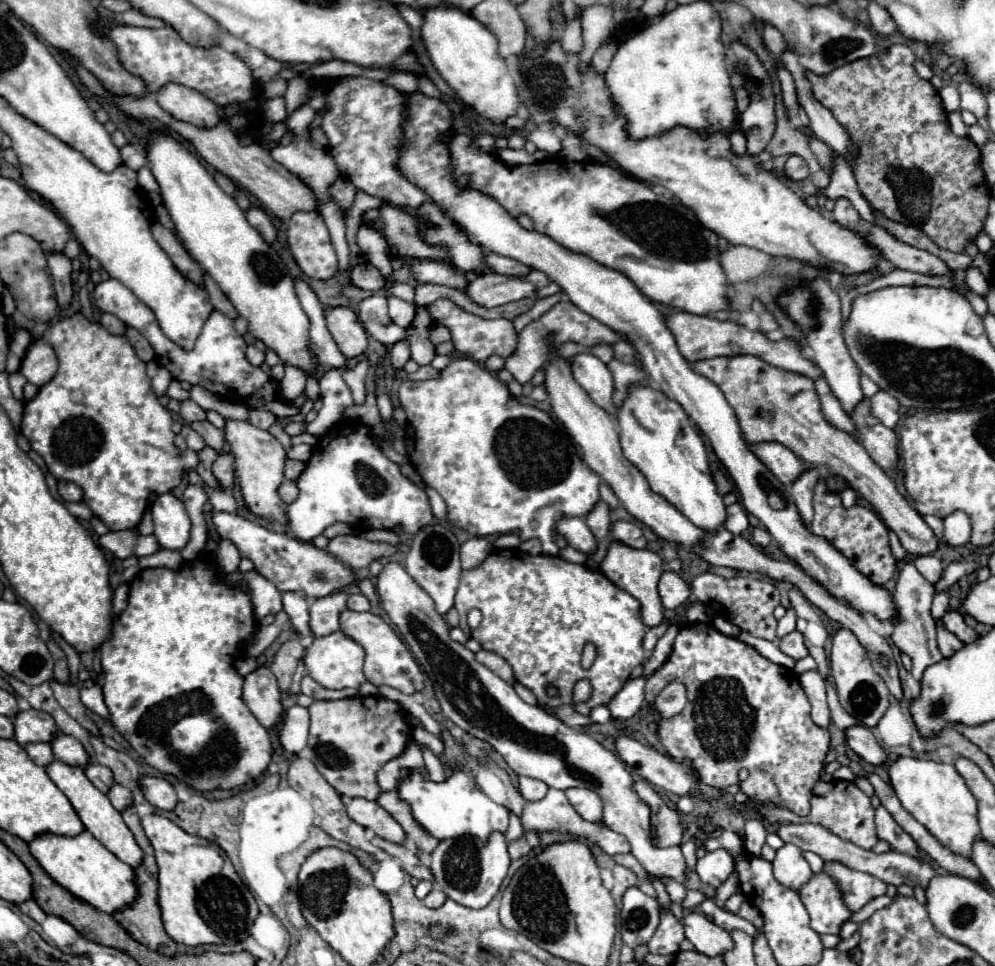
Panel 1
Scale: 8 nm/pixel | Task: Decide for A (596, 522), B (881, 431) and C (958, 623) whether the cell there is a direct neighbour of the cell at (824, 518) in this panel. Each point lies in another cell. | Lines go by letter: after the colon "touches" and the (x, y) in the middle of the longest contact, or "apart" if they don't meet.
A: apart
B: apart
C: apart

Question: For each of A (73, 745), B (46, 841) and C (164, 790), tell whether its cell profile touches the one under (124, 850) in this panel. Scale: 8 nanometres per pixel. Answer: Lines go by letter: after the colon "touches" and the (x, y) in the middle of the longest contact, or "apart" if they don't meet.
A: touches (68, 763)
B: touches (108, 849)
C: apart

